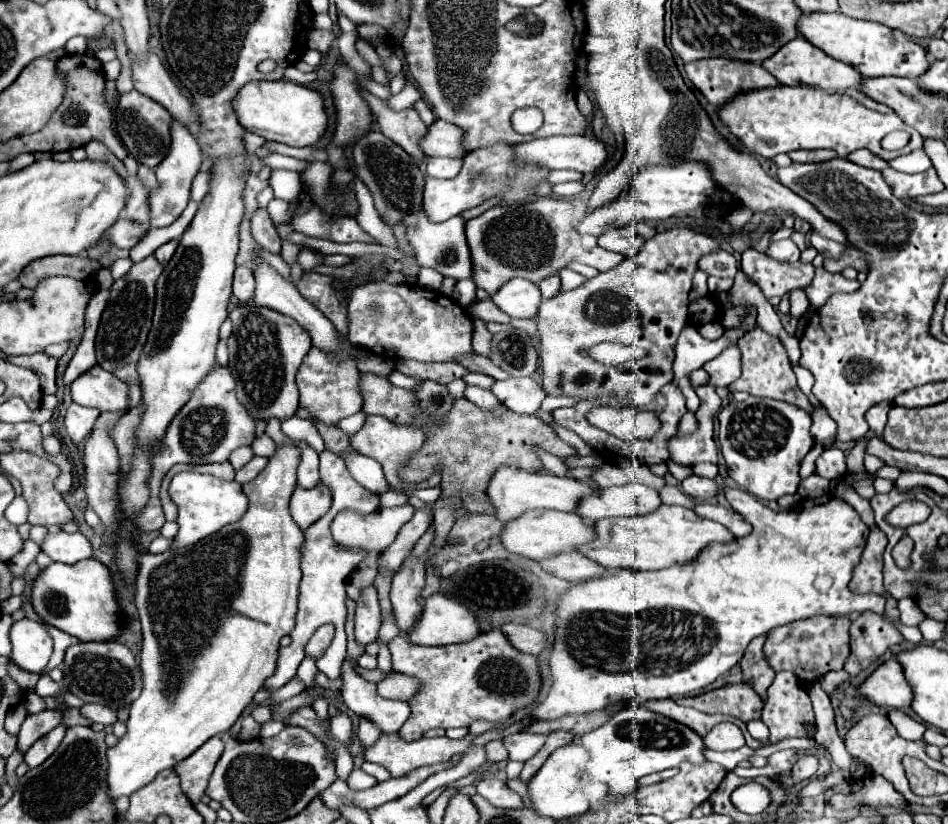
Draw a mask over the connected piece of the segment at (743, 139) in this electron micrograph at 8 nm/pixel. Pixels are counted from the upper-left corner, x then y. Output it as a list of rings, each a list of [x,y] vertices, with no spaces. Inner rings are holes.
[[[780,83],[760,91],[740,91],[732,103],[718,107],[718,117],[748,153],[756,153],[766,159],[796,149],[834,149],[838,157],[846,157],[848,153],[866,147],[888,161],[922,147],[920,133],[908,127],[889,107],[866,97],[858,89],[851,88],[842,93],[826,93],[824,89],[814,87],[788,87]],[[898,129],[910,133],[910,143],[900,151],[882,149],[882,137]]]

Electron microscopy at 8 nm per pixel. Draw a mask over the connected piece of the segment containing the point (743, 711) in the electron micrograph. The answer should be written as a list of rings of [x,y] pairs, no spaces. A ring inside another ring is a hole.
[[[744,681],[730,683],[696,697],[682,697],[682,699],[676,699],[676,703],[698,709],[702,713],[726,711],[728,715],[742,719],[744,723],[760,719],[760,711],[764,705],[762,697],[752,689],[752,685]]]

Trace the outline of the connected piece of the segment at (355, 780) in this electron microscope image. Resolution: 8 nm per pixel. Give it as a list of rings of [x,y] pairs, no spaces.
[[[356,769],[356,771],[350,773],[350,777],[346,779],[346,783],[348,783],[348,787],[350,787],[352,791],[364,791],[364,789],[374,787],[378,781],[376,781],[372,775],[364,773],[362,769]]]

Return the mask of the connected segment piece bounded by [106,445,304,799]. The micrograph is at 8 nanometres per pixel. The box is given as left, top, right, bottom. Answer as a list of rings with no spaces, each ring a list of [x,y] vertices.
[[[278,445],[276,453],[268,459],[268,465],[264,471],[252,479],[250,483],[242,485],[246,497],[250,499],[248,511],[232,525],[226,525],[220,529],[220,533],[210,535],[198,545],[188,545],[184,549],[176,551],[164,551],[160,555],[140,555],[140,569],[136,575],[136,607],[142,623],[142,655],[140,655],[140,669],[144,687],[140,697],[130,705],[130,719],[128,719],[128,733],[108,749],[108,793],[112,799],[120,795],[132,795],[140,787],[148,785],[160,771],[176,767],[182,759],[192,755],[200,745],[204,745],[210,737],[218,733],[230,731],[230,727],[236,723],[236,719],[242,715],[242,711],[252,703],[254,693],[264,687],[264,681],[276,671],[276,659],[278,659],[278,641],[288,635],[294,627],[294,615],[296,615],[296,599],[298,599],[298,583],[302,577],[300,571],[300,551],[304,545],[304,531],[296,525],[296,521],[290,515],[290,495],[296,487],[296,469],[300,465],[300,449],[296,445]]]

